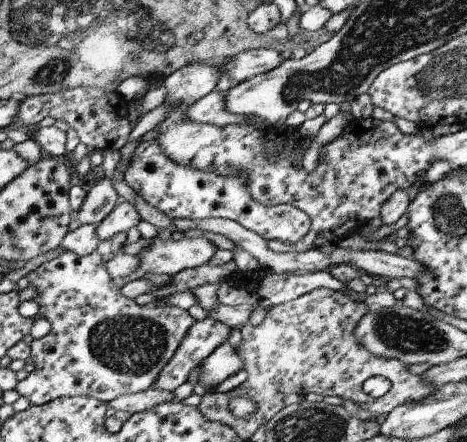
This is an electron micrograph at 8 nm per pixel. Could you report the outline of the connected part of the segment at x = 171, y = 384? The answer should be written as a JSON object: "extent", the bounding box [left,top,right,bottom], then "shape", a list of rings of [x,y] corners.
{"extent":[150,316,231,391],"shape":[[[206,316],[194,321],[183,334],[171,359],[161,368],[150,387],[173,391],[186,382],[188,374],[223,342],[227,342],[231,328]]]}

